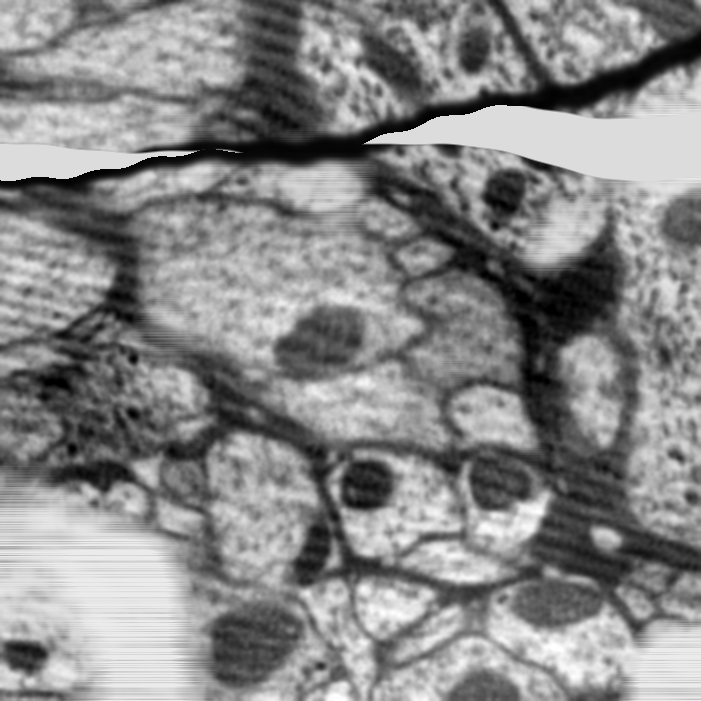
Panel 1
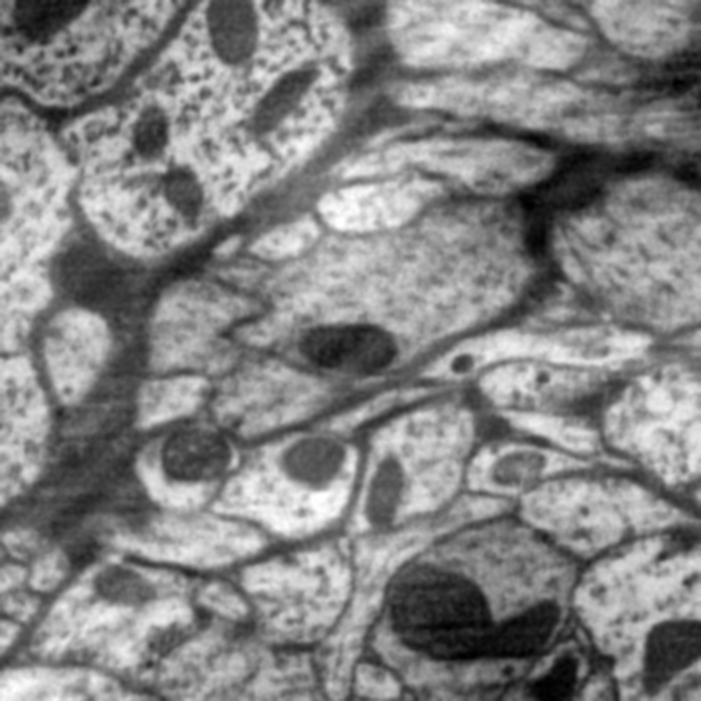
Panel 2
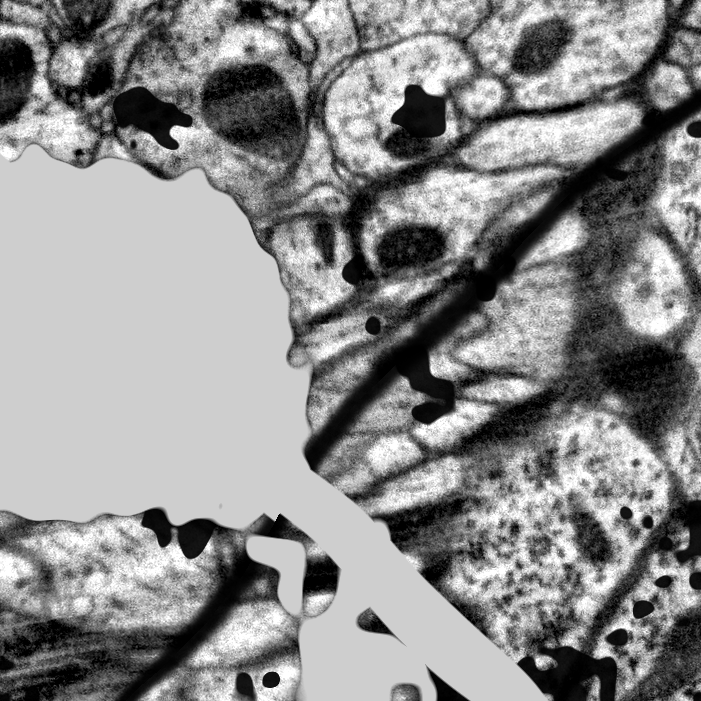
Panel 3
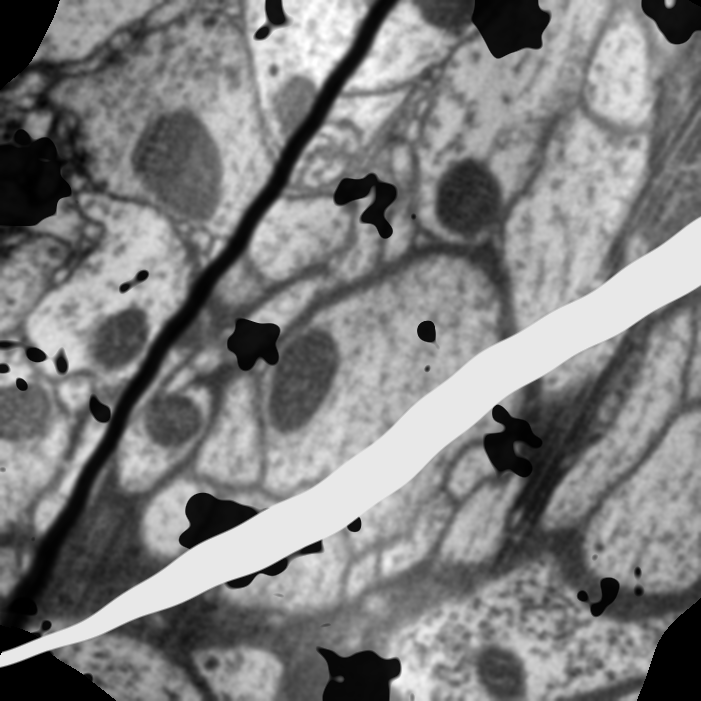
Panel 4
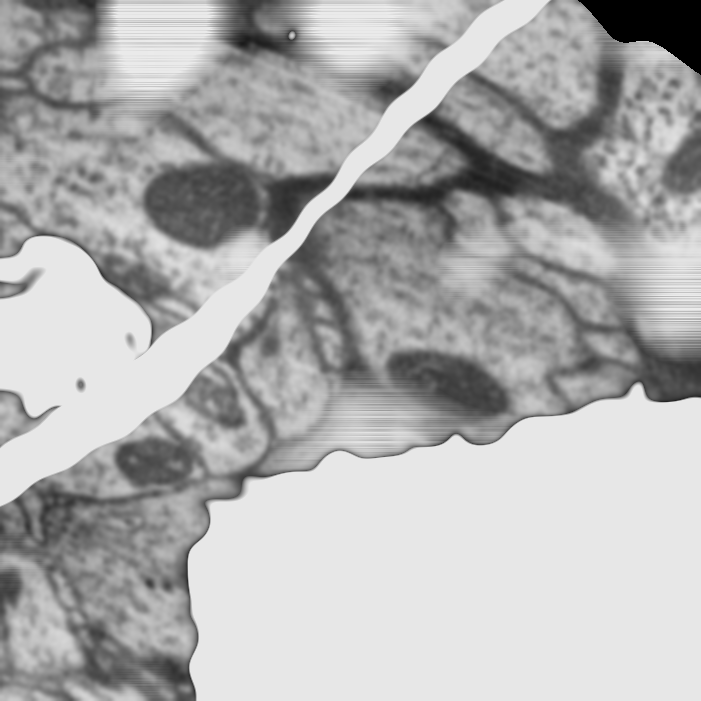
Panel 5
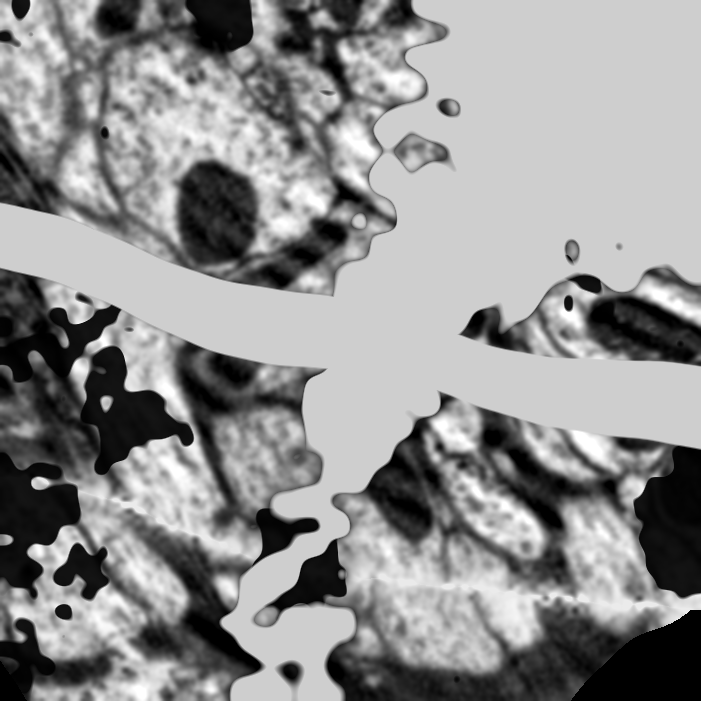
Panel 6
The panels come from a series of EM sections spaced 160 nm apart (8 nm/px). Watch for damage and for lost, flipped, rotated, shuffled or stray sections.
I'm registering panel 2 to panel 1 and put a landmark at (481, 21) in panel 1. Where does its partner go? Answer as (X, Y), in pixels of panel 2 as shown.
(224, 21)

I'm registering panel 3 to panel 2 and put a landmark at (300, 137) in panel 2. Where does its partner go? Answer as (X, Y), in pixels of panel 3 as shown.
(436, 519)

